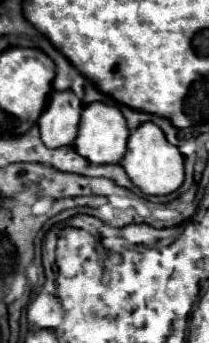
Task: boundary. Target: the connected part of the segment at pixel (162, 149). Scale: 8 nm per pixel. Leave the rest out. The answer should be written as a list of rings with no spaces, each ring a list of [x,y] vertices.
[[[147,121],[143,125],[139,125],[137,129],[131,131],[131,137],[129,137],[129,145],[127,145],[127,153],[121,161],[123,169],[127,169],[127,175],[131,177],[133,185],[139,187],[145,195],[169,195],[169,193],[175,193],[183,181],[185,181],[185,167],[183,167],[183,155],[179,153],[179,149],[175,145],[171,145],[163,131]]]

